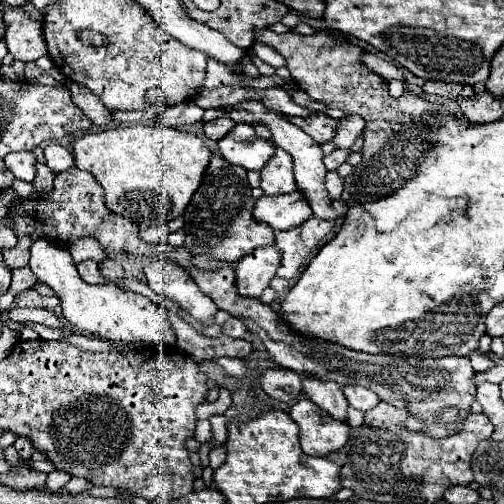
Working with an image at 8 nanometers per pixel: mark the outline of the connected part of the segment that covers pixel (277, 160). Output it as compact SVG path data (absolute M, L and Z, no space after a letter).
M277 149L275 157L267 163L265 169L261 169L261 189L265 191L265 195L283 195L297 189L289 153Z

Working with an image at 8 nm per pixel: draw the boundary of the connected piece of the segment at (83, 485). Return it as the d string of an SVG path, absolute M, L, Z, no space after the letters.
M73 477L65 488L72 493L83 493L89 489L92 484L83 477Z

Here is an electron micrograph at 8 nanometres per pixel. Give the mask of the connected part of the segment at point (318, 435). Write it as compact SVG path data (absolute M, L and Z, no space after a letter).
M309 399L297 401L289 415L299 425L301 447L307 455L325 457L331 451L339 451L349 439L349 423L333 419Z

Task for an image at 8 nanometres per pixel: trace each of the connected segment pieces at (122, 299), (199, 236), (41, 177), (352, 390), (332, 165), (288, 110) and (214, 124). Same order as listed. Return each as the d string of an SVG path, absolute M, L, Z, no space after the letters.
M37 239L31 247L29 267L37 280L45 281L54 290L57 297L61 299L63 319L67 319L79 331L97 335L101 339L123 341L123 343L143 343L154 346L175 344L171 323L169 323L165 311L157 303L153 303L151 299L147 299L139 293L123 291L113 283L105 283L105 285L85 283L79 277L67 247L45 241L45 239Z
M213 155L209 167L203 173L203 181L189 201L185 217L185 247L193 255L193 263L201 269L217 267L217 263L237 263L249 251L273 245L275 233L267 223L255 221L253 217L255 199L251 197L251 187L247 183L247 171L227 163L221 155Z
M35 163L35 181L33 181L33 185L35 185L37 193L49 191L53 187L53 177L55 177L55 173L45 163Z
M345 385L343 393L345 393L349 405L359 411L369 411L379 403L379 397L371 389L365 389L361 385Z
M335 149L331 155L325 155L325 159L323 159L323 163L325 163L325 167L329 169L329 171L335 171L345 159L347 159L347 155L349 155L349 151L341 151L341 149Z
M273 87L273 89L259 89L257 95L265 95L265 103L269 103L269 107L273 107L273 111L281 111L281 113L285 113L289 117L295 115L295 117L301 117L301 119L311 117L311 111L307 107L297 105L291 99L291 95L287 91L283 91L283 89L277 89L277 87Z
M223 115L223 117L219 117L219 119L213 119L213 121L205 123L205 125L203 125L203 131L205 131L205 135L207 135L209 139L219 141L219 139L221 139L227 131L231 131L233 127L235 127L233 119L231 119L229 115Z

